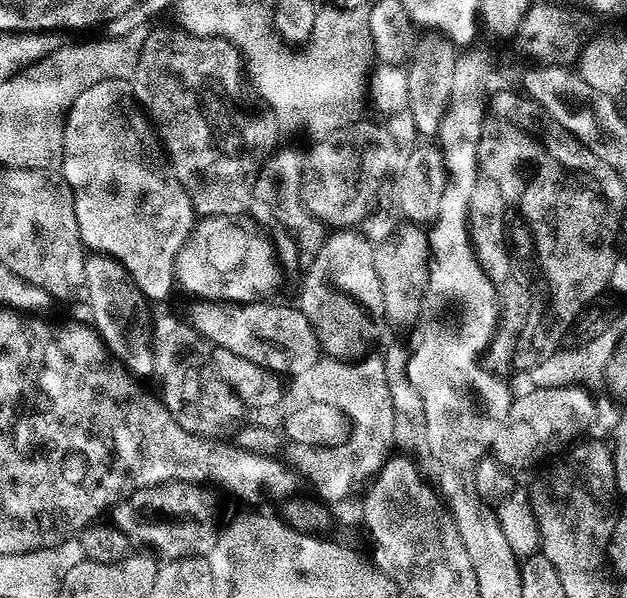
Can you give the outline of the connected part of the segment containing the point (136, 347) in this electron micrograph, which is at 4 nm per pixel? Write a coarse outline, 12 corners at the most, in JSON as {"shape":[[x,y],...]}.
{"shape":[[85,260],[90,324],[132,377],[153,376],[144,294],[117,261]]}

